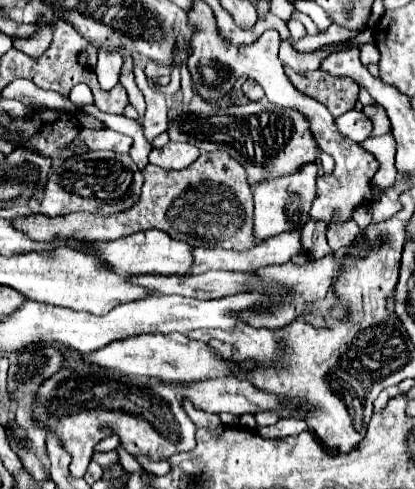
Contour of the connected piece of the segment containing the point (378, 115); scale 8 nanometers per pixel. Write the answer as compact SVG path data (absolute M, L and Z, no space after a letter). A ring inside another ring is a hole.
M375 105L375 107L365 107L363 113L371 119L373 123L373 131L371 131L371 137L379 137L379 135L385 135L391 131L391 123L389 123L389 117L385 115L383 107L381 105Z

